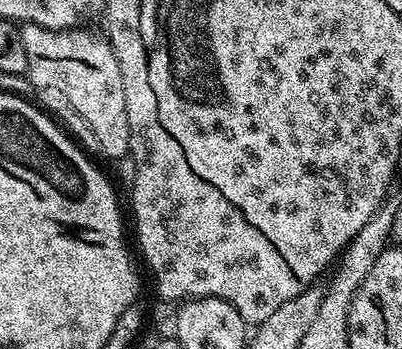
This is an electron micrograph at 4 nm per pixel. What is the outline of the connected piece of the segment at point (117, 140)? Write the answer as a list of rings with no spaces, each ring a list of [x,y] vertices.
[[[25,23],[20,27],[22,45],[26,45],[28,58],[27,79],[36,89],[58,89],[66,101],[86,121],[91,138],[104,150],[109,161],[123,159],[130,151],[130,121],[126,117],[126,93],[122,89],[122,69],[118,69],[118,57],[112,52],[112,45],[107,38],[95,35],[85,29],[51,31],[42,25]]]

